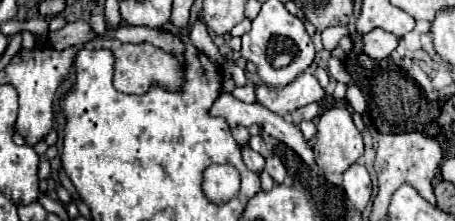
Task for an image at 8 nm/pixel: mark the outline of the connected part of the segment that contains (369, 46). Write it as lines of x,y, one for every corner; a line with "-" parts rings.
380,28
364,34
362,40
364,40
364,52
368,56
376,58
376,60
388,58
396,50
396,46
398,46
398,38
394,34
390,34
390,32
380,30

